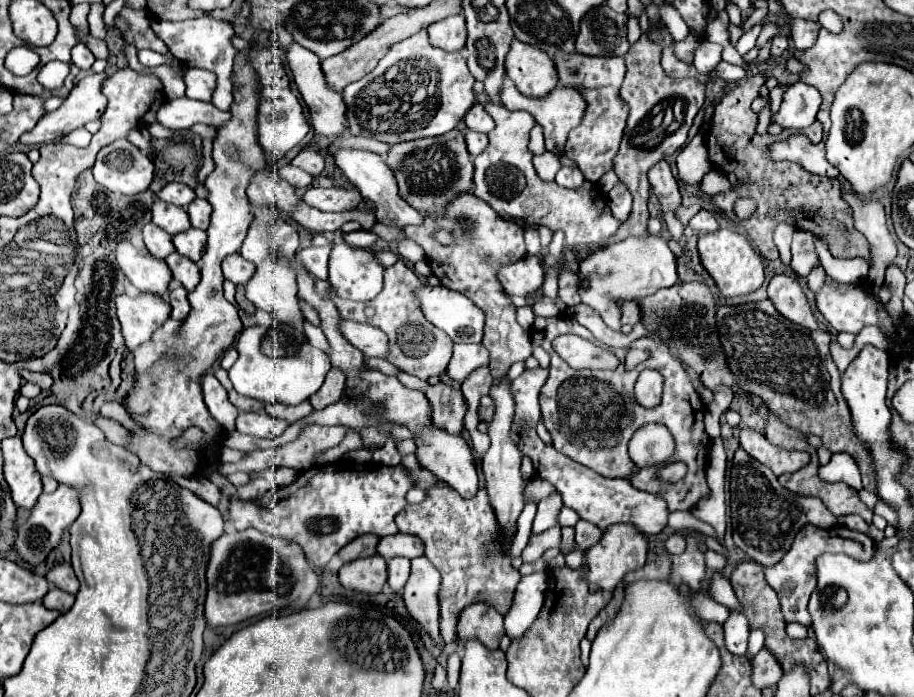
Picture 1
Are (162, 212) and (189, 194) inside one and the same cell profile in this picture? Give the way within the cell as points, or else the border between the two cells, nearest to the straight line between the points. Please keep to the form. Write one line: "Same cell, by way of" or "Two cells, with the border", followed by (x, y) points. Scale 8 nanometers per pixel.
Two cells, with the border (157, 197), (161, 199), (161, 201), (165, 201), (165, 203), (177, 205), (177, 207), (182, 207), (183, 209), (187, 210)

